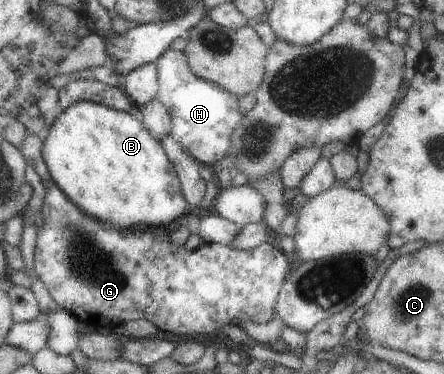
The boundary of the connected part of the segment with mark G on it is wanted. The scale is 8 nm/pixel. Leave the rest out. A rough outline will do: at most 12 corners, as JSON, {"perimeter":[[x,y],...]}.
{"perimeter":[[53,184],[33,278],[77,321],[179,336],[263,324],[273,241],[171,247]]}

